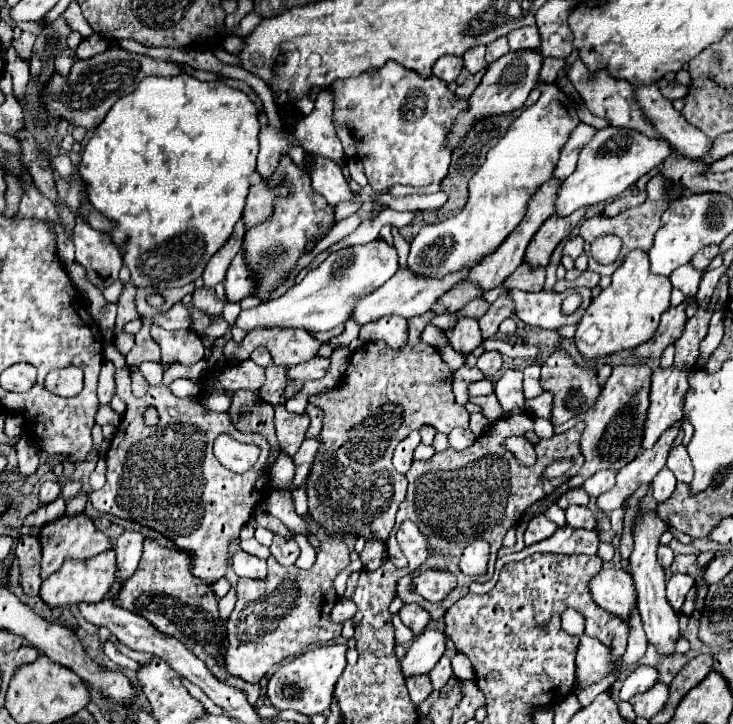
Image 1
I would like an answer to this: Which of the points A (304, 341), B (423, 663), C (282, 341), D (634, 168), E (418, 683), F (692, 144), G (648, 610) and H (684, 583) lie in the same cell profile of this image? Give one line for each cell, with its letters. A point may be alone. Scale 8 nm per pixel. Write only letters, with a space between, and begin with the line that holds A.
A C
B
D
E
F
G
H

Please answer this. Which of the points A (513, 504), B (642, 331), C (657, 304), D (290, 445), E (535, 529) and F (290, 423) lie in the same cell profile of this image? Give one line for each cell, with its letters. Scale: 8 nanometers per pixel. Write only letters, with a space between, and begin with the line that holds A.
A
B C
D F
E

